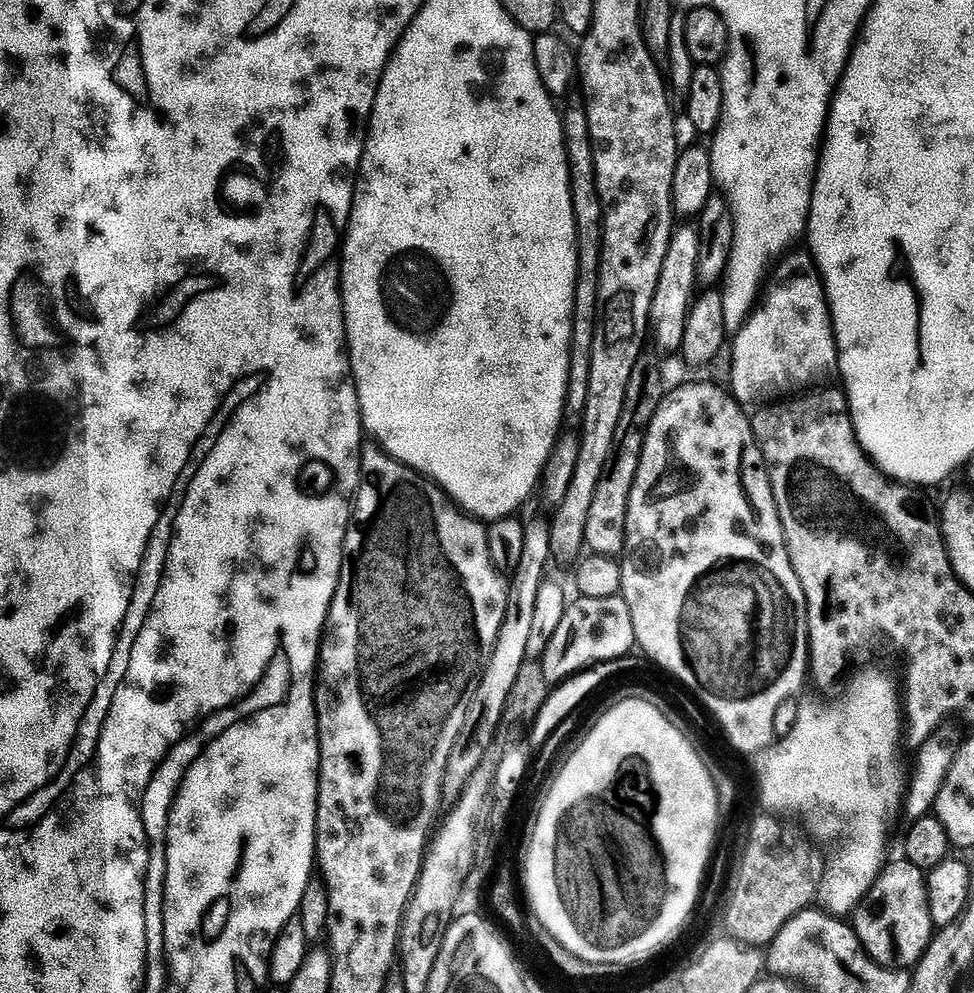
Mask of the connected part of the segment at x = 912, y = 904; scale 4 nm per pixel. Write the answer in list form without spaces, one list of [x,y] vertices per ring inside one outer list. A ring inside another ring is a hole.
[[[899,858],[887,865],[876,879],[870,893],[876,899],[872,912],[855,925],[857,936],[865,952],[884,968],[895,966],[908,970],[924,957],[934,935],[934,925],[928,905],[928,882],[925,869],[914,866],[907,858]],[[892,864],[892,865],[891,865]]]

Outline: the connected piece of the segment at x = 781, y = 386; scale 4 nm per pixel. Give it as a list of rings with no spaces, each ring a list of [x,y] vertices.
[[[809,270],[800,272],[780,284],[763,301],[760,307],[749,316],[747,324],[735,333],[736,345],[732,348],[732,384],[730,391],[741,406],[756,404],[767,406],[785,398],[795,397],[803,393],[811,384],[827,378],[838,364],[836,350],[836,332],[832,328],[832,313],[828,306],[828,296],[824,292],[824,281],[819,272]]]

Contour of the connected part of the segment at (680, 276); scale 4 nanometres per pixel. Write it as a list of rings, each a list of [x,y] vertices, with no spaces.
[[[677,227],[672,234],[672,241],[666,250],[666,262],[662,262],[662,274],[658,278],[658,290],[654,290],[652,303],[652,319],[650,336],[656,339],[656,348],[660,352],[679,353],[687,333],[688,316],[694,303],[694,295],[698,290],[696,275],[698,274],[698,246],[701,233],[695,227]]]

